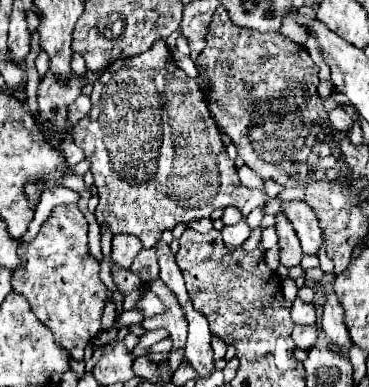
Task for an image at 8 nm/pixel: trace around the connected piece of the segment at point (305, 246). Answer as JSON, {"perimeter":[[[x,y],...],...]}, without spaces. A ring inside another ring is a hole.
{"perimeter":[[[272,198],[264,206],[264,213],[273,215],[278,212],[284,212],[286,218],[294,224],[294,230],[302,244],[302,252],[310,254],[310,256],[318,254],[322,248],[322,242],[324,242],[324,234],[318,224],[318,218],[314,216],[314,210],[306,202],[300,202],[300,200],[280,202],[278,198]]]}

